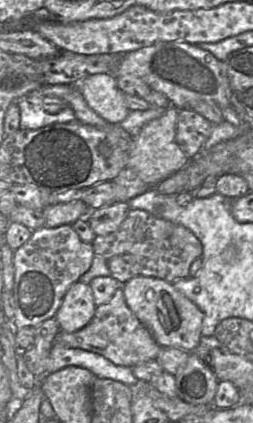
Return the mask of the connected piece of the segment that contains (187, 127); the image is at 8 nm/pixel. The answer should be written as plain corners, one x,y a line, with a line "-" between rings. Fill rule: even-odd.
181,109
178,113
175,140
180,149
190,159
202,149
209,138
213,124
191,109

